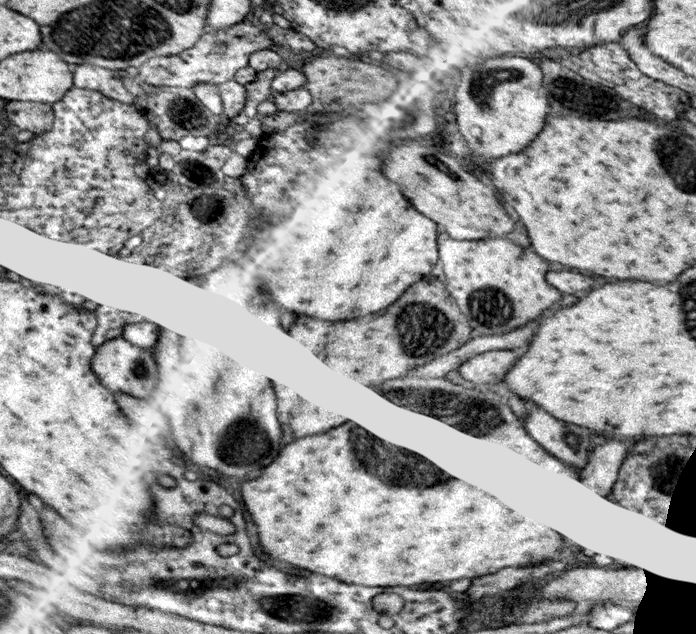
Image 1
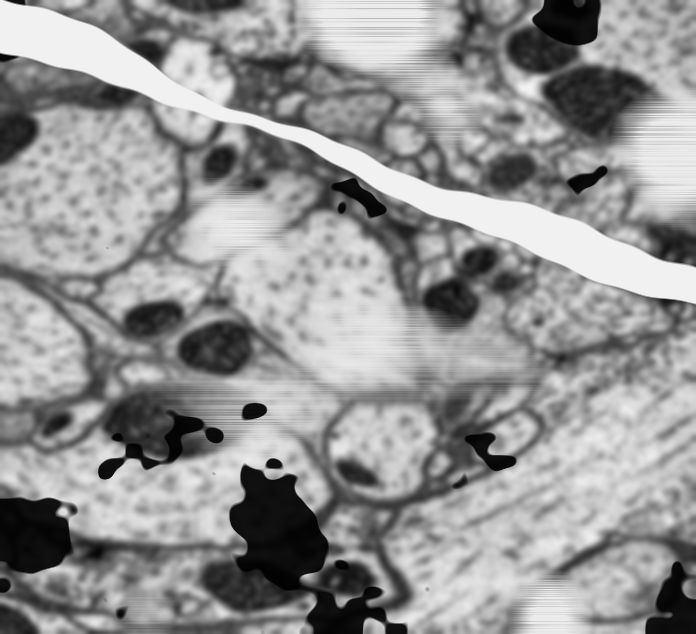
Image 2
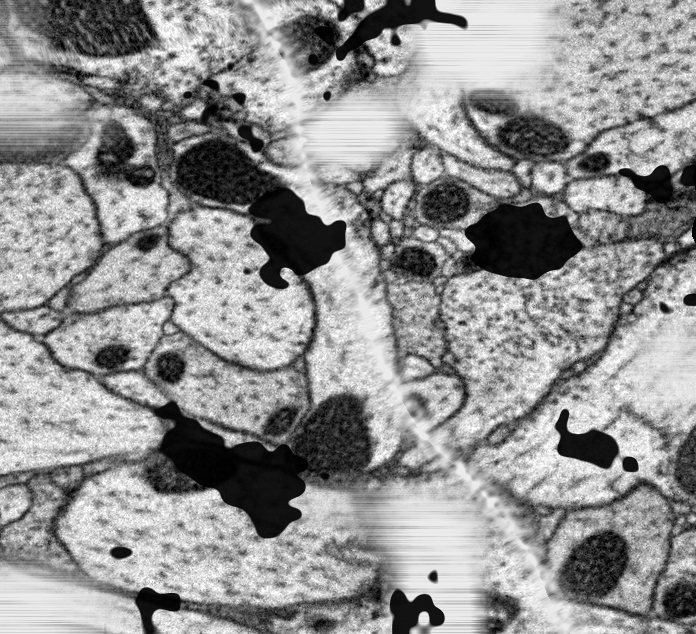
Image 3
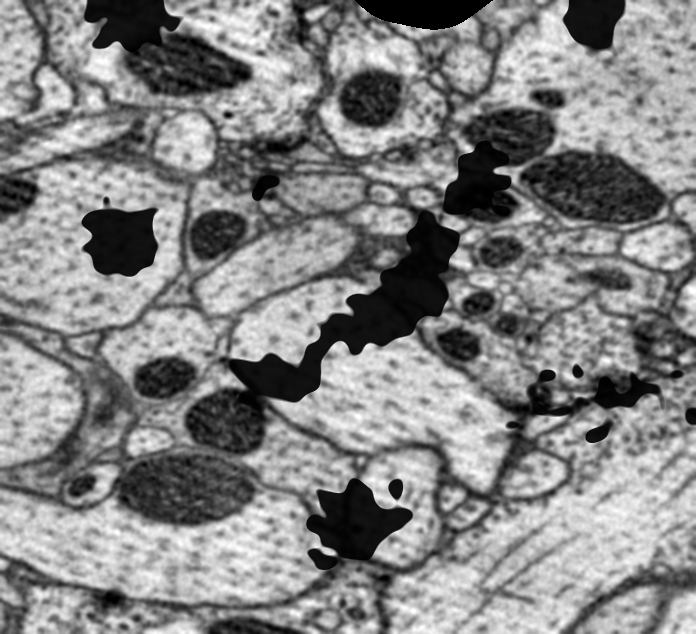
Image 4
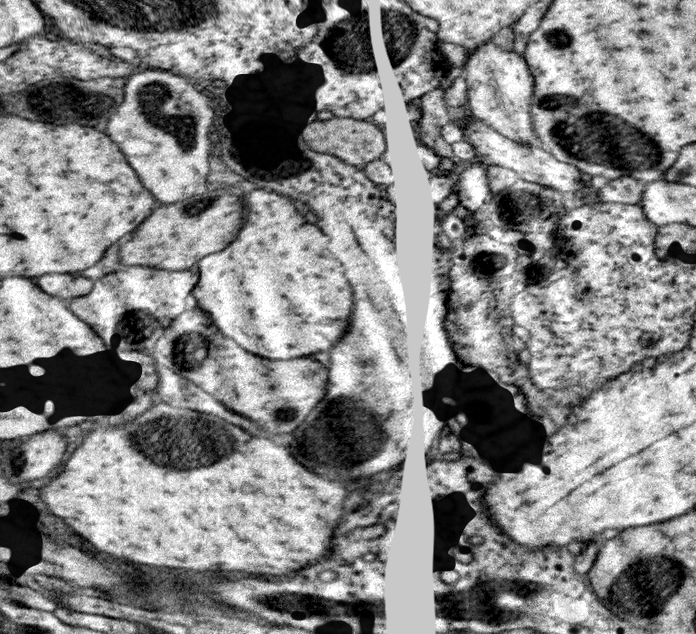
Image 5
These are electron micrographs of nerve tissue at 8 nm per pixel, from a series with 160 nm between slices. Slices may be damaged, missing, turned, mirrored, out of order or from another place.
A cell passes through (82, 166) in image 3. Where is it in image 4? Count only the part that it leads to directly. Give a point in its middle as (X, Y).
(187, 145)

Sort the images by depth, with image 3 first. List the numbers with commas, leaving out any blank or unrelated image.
3, 5, 1, 2, 4

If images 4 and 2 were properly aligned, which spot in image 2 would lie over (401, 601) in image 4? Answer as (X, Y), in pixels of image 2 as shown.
(380, 542)

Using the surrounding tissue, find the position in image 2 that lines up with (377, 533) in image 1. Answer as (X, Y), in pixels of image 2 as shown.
(210, 505)

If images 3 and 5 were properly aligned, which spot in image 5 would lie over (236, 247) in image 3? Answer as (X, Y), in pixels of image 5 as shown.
(267, 225)

